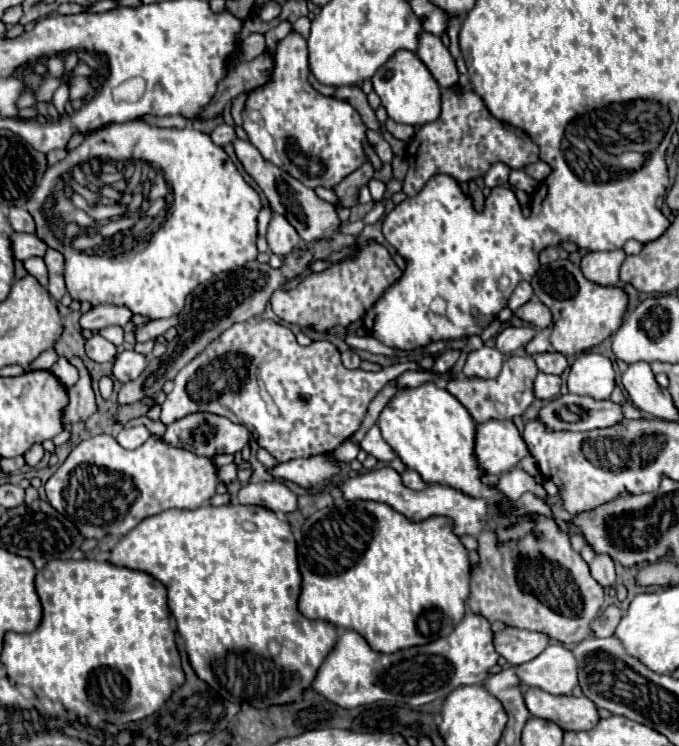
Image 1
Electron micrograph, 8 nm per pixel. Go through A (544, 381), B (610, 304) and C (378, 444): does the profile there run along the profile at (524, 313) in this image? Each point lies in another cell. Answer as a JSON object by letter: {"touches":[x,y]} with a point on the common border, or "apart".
{"A":"apart","B":{"touches":[547,308]},"C":"apart"}

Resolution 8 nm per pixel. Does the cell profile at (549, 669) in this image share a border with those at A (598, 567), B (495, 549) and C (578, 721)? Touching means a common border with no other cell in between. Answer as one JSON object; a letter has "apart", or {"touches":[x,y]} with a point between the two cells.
{"A":"apart","B":{"touches":[562,643]},"C":{"touches":[547,691]}}

